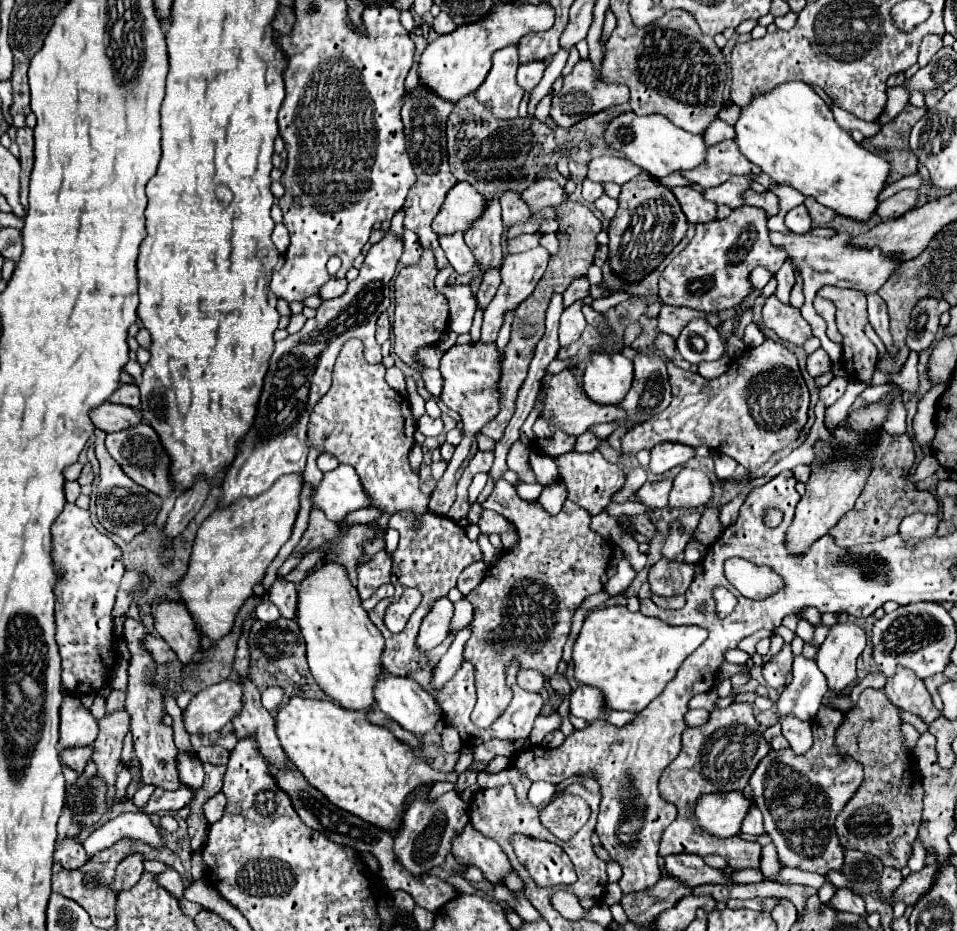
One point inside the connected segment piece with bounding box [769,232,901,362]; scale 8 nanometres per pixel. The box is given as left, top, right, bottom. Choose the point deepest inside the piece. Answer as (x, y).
(833, 261)

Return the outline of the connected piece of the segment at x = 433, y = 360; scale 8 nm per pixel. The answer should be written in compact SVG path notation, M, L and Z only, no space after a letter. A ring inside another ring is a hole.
M421 348L421 350L419 350L419 360L421 360L427 368L439 368L441 356L443 356L443 350L437 350L437 348Z

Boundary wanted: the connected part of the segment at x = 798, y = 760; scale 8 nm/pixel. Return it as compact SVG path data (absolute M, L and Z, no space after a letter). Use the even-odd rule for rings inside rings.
M821 706L812 722L812 732L815 742L809 752L797 756L791 748L783 750L771 750L755 768L749 784L753 788L753 800L757 808L763 814L765 830L771 836L779 860L783 866L799 868L807 872L817 872L821 876L827 876L831 870L841 870L845 848L837 840L835 832L835 818L841 812L841 808L851 800L851 796L857 792L863 780L863 768L853 758L841 754L835 746L835 732L843 724L843 714L827 706Z

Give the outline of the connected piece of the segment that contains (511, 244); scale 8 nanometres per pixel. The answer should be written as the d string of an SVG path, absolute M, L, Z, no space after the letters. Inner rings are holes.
M521 234L521 236L509 238L507 240L507 254L527 252L527 250L539 246L539 238L541 238L541 234Z

